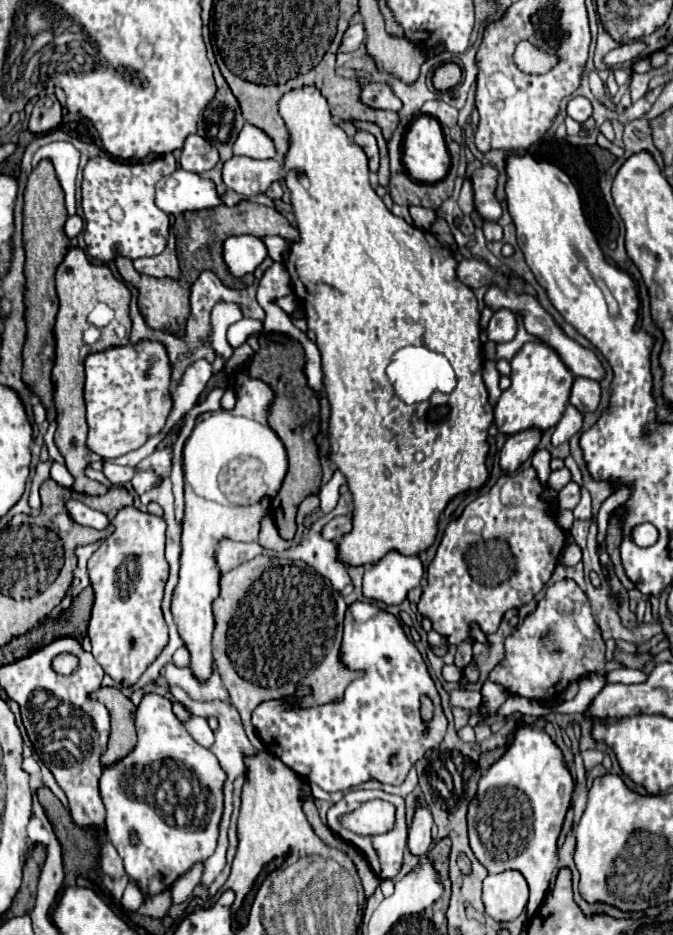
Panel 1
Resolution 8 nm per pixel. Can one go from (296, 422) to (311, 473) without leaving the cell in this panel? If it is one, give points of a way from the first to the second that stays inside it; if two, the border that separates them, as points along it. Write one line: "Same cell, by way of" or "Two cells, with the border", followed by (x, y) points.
Same cell, by way of (300, 448)

